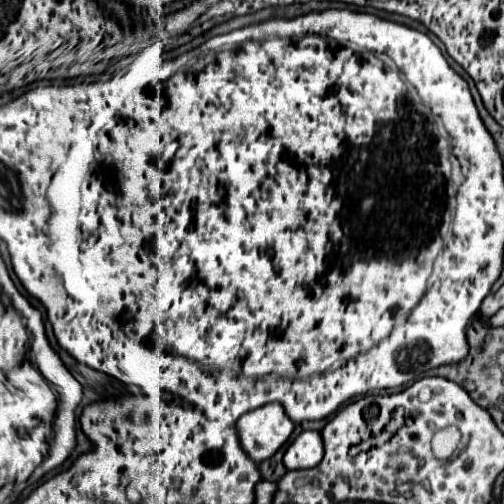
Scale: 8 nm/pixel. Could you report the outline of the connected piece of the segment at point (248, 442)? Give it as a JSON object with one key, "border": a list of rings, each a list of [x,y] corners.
{"border":[[[279,403],[263,405],[261,409],[249,411],[237,421],[237,435],[243,451],[255,463],[269,459],[293,433],[291,419],[283,413]]]}

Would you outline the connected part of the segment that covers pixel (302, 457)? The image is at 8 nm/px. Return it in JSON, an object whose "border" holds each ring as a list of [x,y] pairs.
{"border":[[[303,431],[295,437],[283,455],[283,463],[289,471],[311,469],[323,459],[323,441],[319,431]]]}

